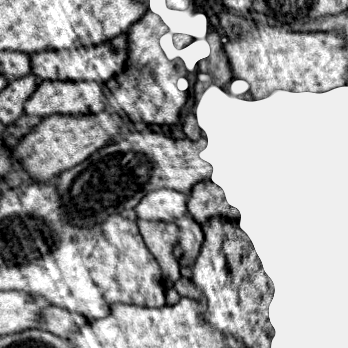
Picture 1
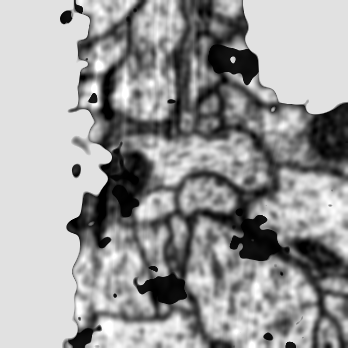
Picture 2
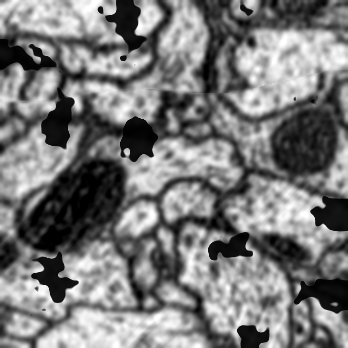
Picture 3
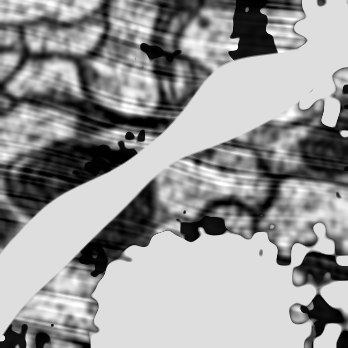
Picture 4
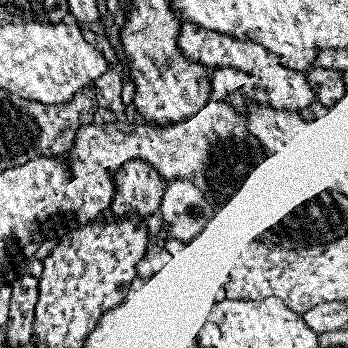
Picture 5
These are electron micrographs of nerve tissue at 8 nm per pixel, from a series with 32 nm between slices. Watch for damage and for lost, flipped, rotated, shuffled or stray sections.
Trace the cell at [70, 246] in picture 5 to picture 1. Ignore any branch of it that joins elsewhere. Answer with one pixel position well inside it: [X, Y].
[253, 289]

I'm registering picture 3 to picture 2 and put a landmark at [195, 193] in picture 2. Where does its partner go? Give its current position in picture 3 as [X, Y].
[178, 198]

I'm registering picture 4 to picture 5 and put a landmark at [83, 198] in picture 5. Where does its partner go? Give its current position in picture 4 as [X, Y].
[287, 230]

